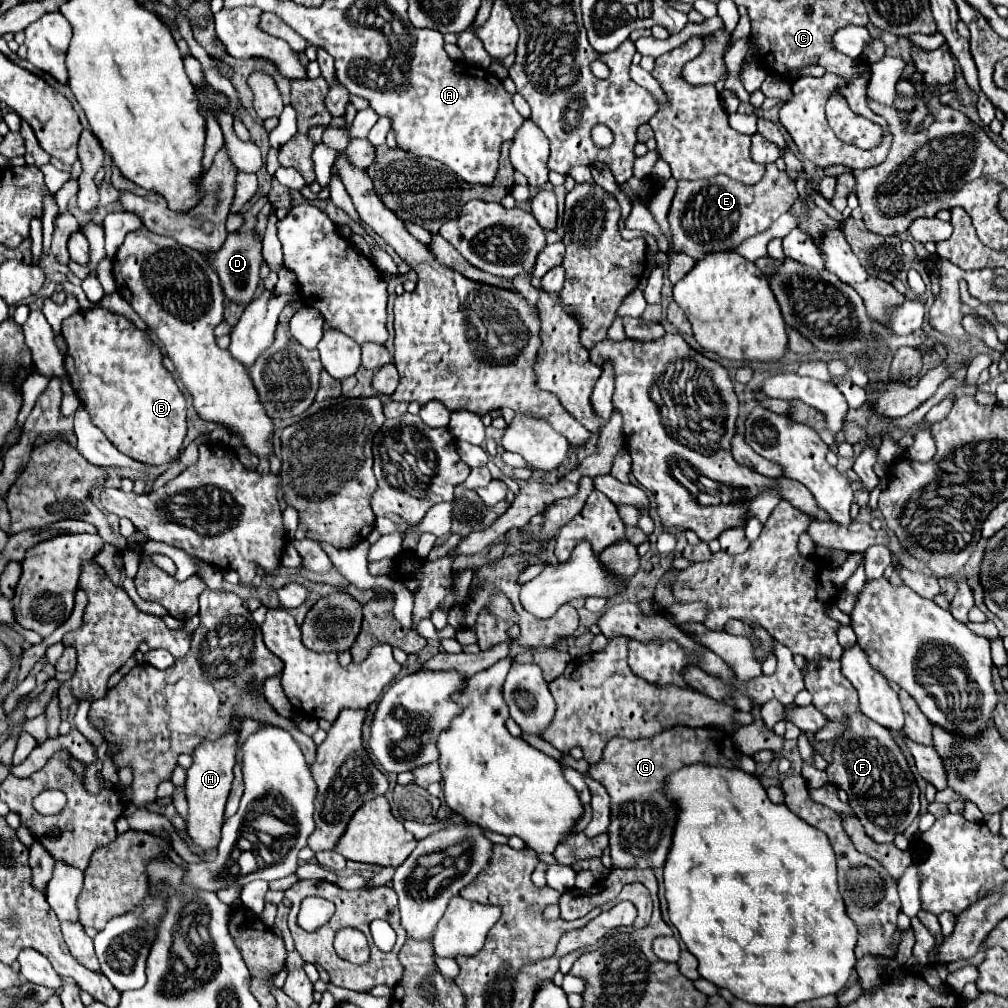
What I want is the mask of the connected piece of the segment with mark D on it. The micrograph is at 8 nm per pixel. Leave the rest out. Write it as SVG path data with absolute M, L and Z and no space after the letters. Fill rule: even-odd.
M229 233L225 245L211 255L211 265L215 267L219 279L221 279L221 287L225 291L225 297L231 303L243 301L249 303L253 301L253 293L259 285L259 265L261 265L261 239L255 239L253 233Z

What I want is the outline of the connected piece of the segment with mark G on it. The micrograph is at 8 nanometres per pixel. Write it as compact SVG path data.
M677 725L673 729L665 729L663 733L657 733L647 739L623 739L623 737L613 737L605 749L603 757L599 763L589 765L587 777L595 779L601 783L609 797L611 797L611 825L609 825L609 849L611 849L611 859L615 869L659 869L667 861L667 853L671 847L671 837L673 829L677 823L677 805L671 801L671 797L665 793L665 781L669 779L671 773L681 769L683 765L693 765L693 763L707 763L707 765L721 765L721 767L739 767L739 749L735 747L731 735L725 729L715 729L715 727L683 727Z

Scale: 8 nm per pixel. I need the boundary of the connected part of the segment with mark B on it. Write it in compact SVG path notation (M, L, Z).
M103 307L73 313L63 321L61 333L67 343L65 369L69 381L85 403L93 425L135 461L147 465L171 463L187 433L185 397L173 375L165 371L157 343L123 315Z

